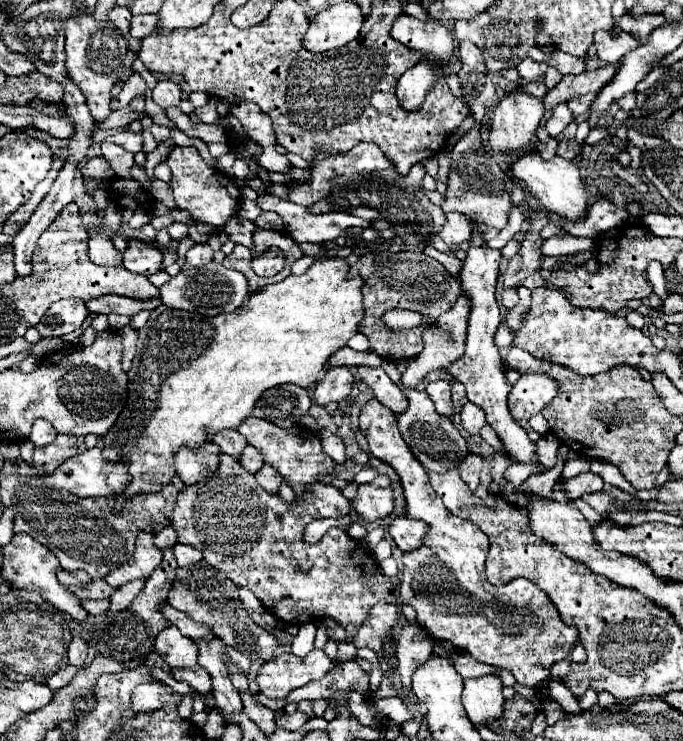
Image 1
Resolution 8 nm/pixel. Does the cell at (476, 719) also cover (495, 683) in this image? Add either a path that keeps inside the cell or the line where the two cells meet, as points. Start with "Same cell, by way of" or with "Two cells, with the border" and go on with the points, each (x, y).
Same cell, by way of (489, 702)

